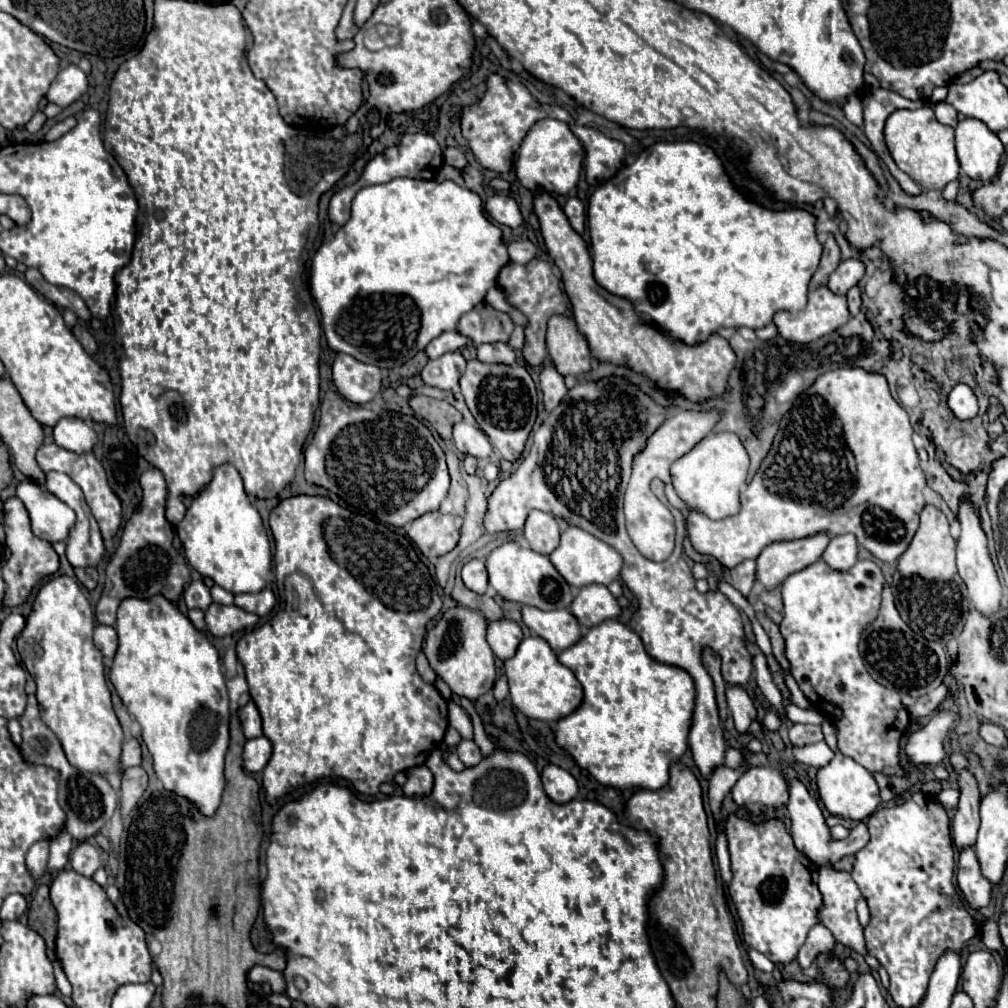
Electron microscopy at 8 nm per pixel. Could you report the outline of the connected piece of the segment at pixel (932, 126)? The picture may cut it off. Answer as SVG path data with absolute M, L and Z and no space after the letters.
M927 105L913 111L899 109L891 113L885 123L885 143L897 167L907 173L913 181L917 181L923 189L943 189L949 181L959 175L955 131L953 127L941 125L935 119L933 109Z

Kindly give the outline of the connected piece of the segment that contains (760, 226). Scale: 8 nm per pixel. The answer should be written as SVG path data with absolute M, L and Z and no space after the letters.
M661 141L651 147L647 147L631 165L623 167L613 179L605 181L595 189L595 193L589 199L589 209L587 209L587 221L589 221L589 235L591 235L591 251L593 251L593 269L595 269L595 279L601 287L611 291L613 295L625 297L633 303L633 307L647 315L651 321L655 321L661 329L671 333L673 337L681 339L687 345L695 345L705 341L709 335L713 335L721 327L751 327L759 329L771 323L773 315L777 311L799 311L807 305L807 287L811 281L811 275L819 267L819 259L823 253L823 245L817 239L815 233L815 223L817 217L809 213L807 209L791 207L785 211L773 211L757 201L749 199L743 189L733 185L731 177L725 171L725 165L721 157L709 147L709 145L699 145L695 141Z

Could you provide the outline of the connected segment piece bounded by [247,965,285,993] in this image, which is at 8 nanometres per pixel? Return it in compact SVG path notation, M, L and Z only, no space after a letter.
M255 965L251 971L249 971L249 975L247 975L253 983L259 983L259 985L263 985L263 983L271 983L271 987L275 989L275 991L285 991L285 981L283 981L283 975L279 973L279 971L273 971L273 969L269 969L269 967L261 967L261 965Z

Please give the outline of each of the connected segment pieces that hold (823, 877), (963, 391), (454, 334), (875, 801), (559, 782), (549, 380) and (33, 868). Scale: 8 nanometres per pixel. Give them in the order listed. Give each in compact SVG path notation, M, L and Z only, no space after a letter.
M821 867L817 885L823 893L823 907L819 911L821 923L833 933L835 941L839 941L839 943L851 947L853 951L861 953L861 949L865 949L865 939L863 939L863 927L857 921L857 911L855 911L855 903L857 903L857 899L861 899L861 891L859 891L857 883L845 871L833 871L833 869Z
M957 383L953 387L953 391L949 393L949 409L951 413L959 419L959 421L969 421L973 417L977 417L979 411L979 403L977 403L977 395L973 393L973 389L967 383Z
M443 331L443 335L435 337L435 339L425 347L425 353L427 353L431 359L437 359L437 357L441 357L443 353L463 349L467 341L469 341L469 339L467 339L465 335L459 335L459 331Z
M825 719L823 723L823 733L825 733L825 741L827 745L833 749L835 757L817 771L817 787L819 787L819 797L825 805L825 809L831 813L831 815L839 815L843 819L855 819L855 821L863 821L867 819L875 809L877 805L881 803L879 799L879 787L873 779L873 775L859 763L855 763L851 757L843 755L837 747L837 731L833 727L833 723L829 719Z
M547 765L541 771L541 781L553 803L569 803L577 797L577 781L557 765Z
M545 363L541 367L541 391L543 391L543 403L545 409L551 411L559 405L559 401L563 399L563 395L567 395L567 387L563 381L563 375L559 375L559 371L555 371L553 363Z
M37 841L27 853L27 867L35 879L39 879L47 871L47 857L49 857L49 841Z

